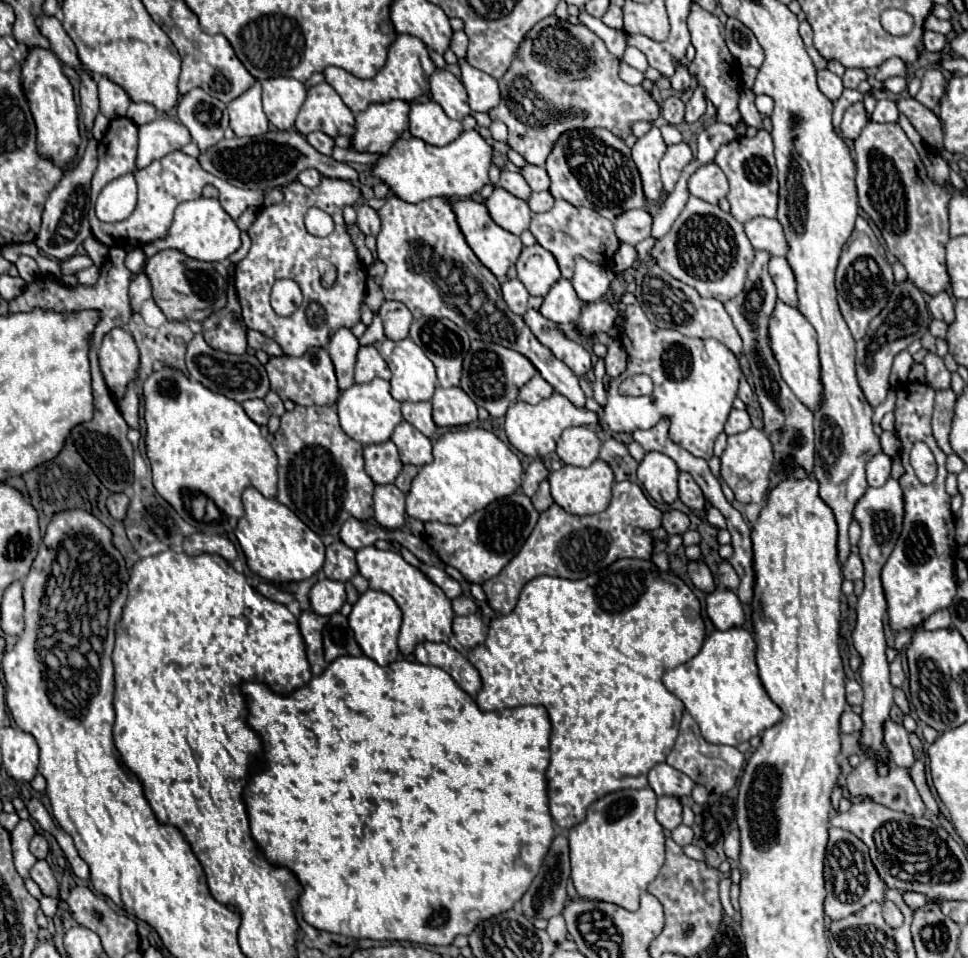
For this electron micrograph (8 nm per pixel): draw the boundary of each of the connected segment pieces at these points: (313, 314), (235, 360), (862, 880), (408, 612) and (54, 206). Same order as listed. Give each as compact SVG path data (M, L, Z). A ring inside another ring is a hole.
M321 178L321 186L305 188L299 182L291 182L283 188L283 202L275 206L267 206L259 210L255 222L249 228L251 250L249 254L237 264L235 270L235 288L239 294L239 302L243 308L243 320L249 328L259 330L261 334L275 340L287 356L301 356L311 346L327 348L329 338L341 326L351 328L361 320L361 300L365 298L365 268L361 270L361 262L357 252L345 232L343 222L343 206L355 204L361 194L355 186L345 180L331 180ZM309 206L317 206L325 210L335 220L335 232L317 238L305 230L303 216ZM325 258L331 260L337 268L337 282L333 288L323 288L319 284L319 272L315 268L315 260ZM293 278L303 292L303 304L299 310L289 316L281 318L269 306L269 294L275 280Z
M197 332L193 340L187 344L187 370L189 370L189 376L201 382L205 388L219 392L235 402L245 402L251 398L265 398L265 394L269 392L269 380L267 380L265 368L253 354L235 356L235 354L217 352L205 342L201 332ZM237 394L247 394L247 396L237 396Z
M829 828L829 844L827 844L827 854L825 854L825 888L827 888L827 898L825 898L825 914L831 920L845 918L857 910L861 910L865 904L877 900L885 904L885 918L889 926L897 928L903 922L901 912L885 900L885 882L879 878L877 870L873 868L869 860L869 850L867 846L851 832L841 830L841 828Z
M365 546L357 550L357 568L367 578L369 588L383 590L403 612L403 624L399 634L399 650L401 654L411 654L419 642L447 642L452 632L452 622L455 612L451 608L451 600L445 592L433 584L427 574L403 560L399 552L393 550L379 550L375 546Z
M91 138L83 160L75 168L71 168L63 174L59 186L47 198L47 204L43 210L43 224L35 238L35 244L41 250L41 254L45 254L49 258L57 258L57 260L67 260L77 252L77 248L83 244L83 240L91 236L87 214L89 214L91 178L93 178L95 170L97 170L97 142Z

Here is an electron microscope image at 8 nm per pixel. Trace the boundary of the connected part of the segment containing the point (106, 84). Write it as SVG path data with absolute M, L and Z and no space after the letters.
M99 76L97 80L99 80L99 110L101 110L101 114L107 120L125 116L127 106L131 104L125 90L105 76Z

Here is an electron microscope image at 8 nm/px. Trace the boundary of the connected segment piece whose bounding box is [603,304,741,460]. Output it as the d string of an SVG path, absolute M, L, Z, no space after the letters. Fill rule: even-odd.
M639 304L627 306L621 328L621 342L627 352L627 370L609 382L607 404L603 408L603 422L613 432L633 432L635 428L651 428L661 418L671 422L669 436L675 444L697 458L709 460L713 456L713 442L723 432L725 420L737 396L741 368L735 354L721 342L707 338L689 338L677 330L657 328ZM633 376L651 376L655 388L651 396L621 396L619 384Z

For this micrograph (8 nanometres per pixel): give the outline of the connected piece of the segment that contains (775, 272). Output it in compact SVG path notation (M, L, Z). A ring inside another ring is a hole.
M773 256L769 262L769 274L773 276L773 282L777 286L777 296L789 306L795 306L797 294L795 294L795 276L783 256Z

